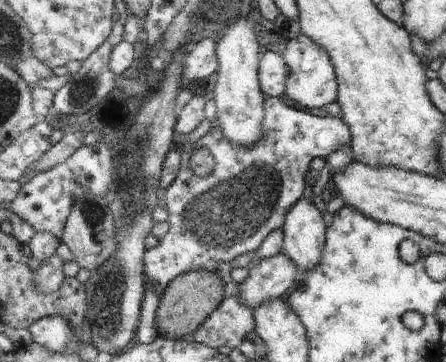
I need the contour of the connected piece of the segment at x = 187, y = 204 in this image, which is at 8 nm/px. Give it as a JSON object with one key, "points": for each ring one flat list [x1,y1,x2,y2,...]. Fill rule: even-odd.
{"points":[[267,97,264,100,262,138,252,148,240,149,236,144,232,144,219,125,210,129,196,142,186,146,181,144,178,148,182,159,180,172,174,184,165,192,170,232,155,247,148,248,145,252,145,275,146,282,150,283,149,290,161,297,170,283,186,272,218,272,216,266,219,262,230,264,240,255,253,254,262,246,270,232,283,228,288,212,303,198,302,194,306,188,304,176,311,171,312,160,318,157,326,159,340,148,349,146,351,142,352,132,343,118,336,118,330,114,318,117,285,105,279,97],[200,148,206,148,216,160,214,172,206,178,198,178,190,170,189,157]]}

